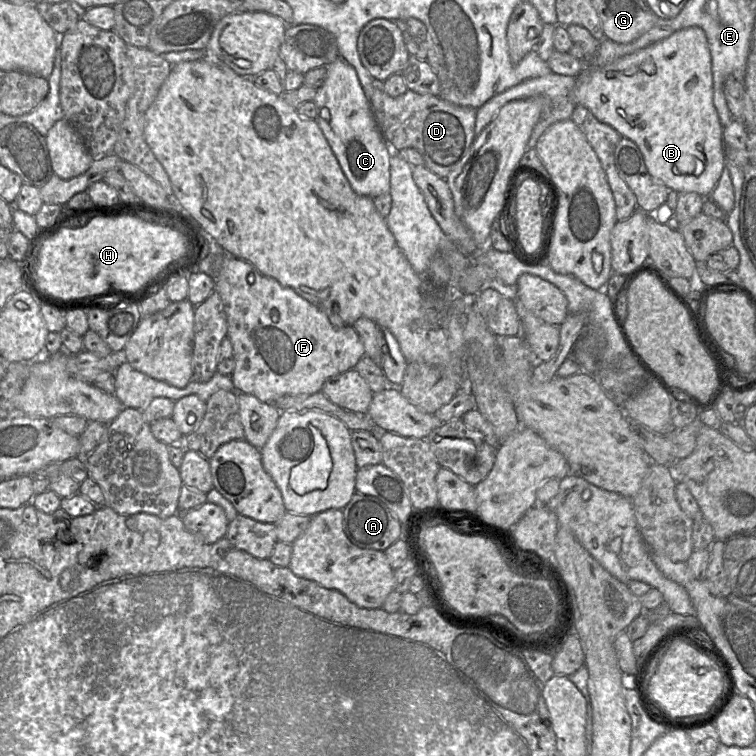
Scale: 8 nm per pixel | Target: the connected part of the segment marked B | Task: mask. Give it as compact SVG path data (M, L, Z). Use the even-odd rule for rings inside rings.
M688 27L674 32L669 37L651 44L635 53L620 57L599 69L583 69L581 78L576 81L571 97L575 104L580 104L591 111L600 121L614 128L621 137L632 140L640 149L648 172L669 189L677 192L696 192L703 197L709 197L716 186L725 166L723 148L723 128L717 110L713 103L712 63L709 44L705 31L700 27Z

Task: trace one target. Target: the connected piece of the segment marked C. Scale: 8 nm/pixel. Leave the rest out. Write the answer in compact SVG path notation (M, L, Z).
M342 58L326 68L326 80L313 99L317 108L315 121L355 192L372 198L390 192L389 145L377 126L355 69Z

